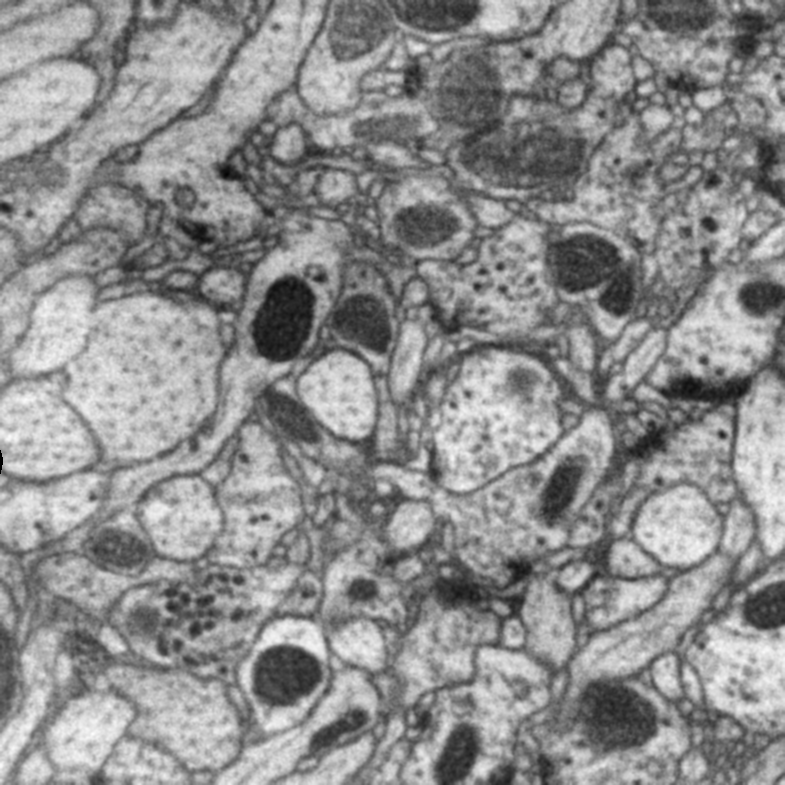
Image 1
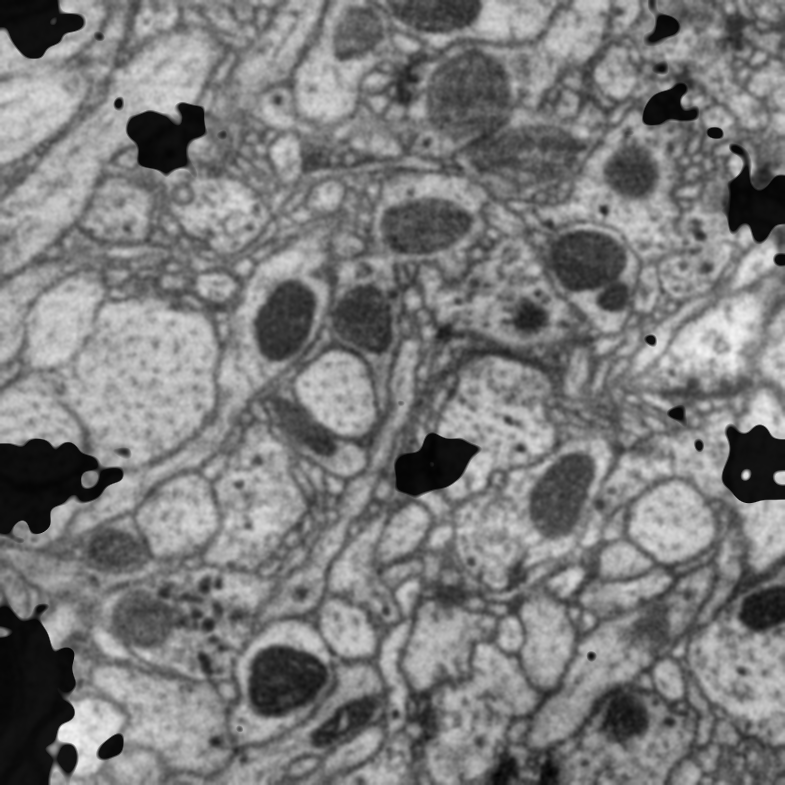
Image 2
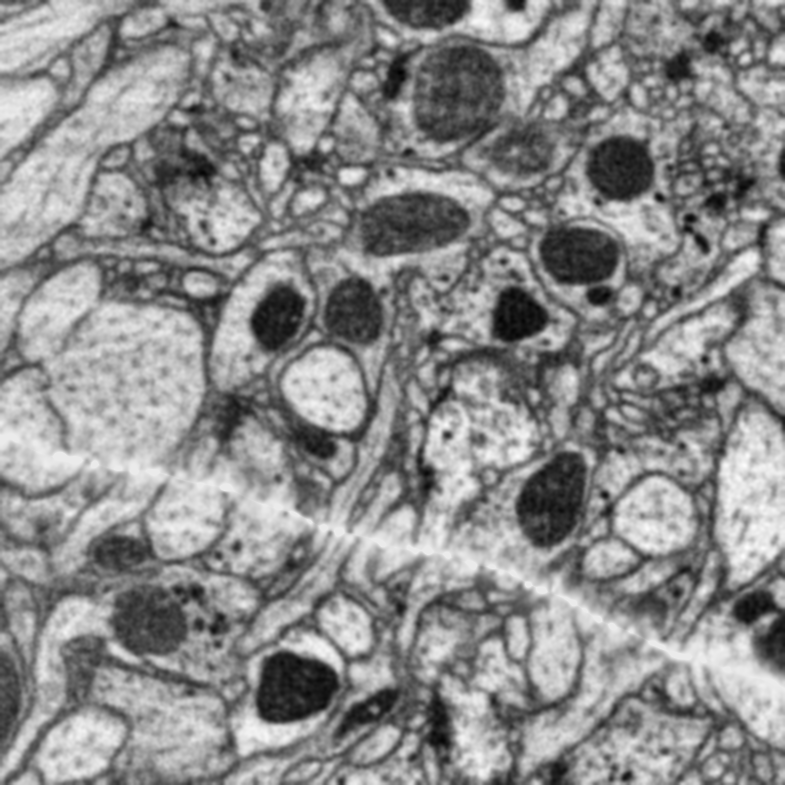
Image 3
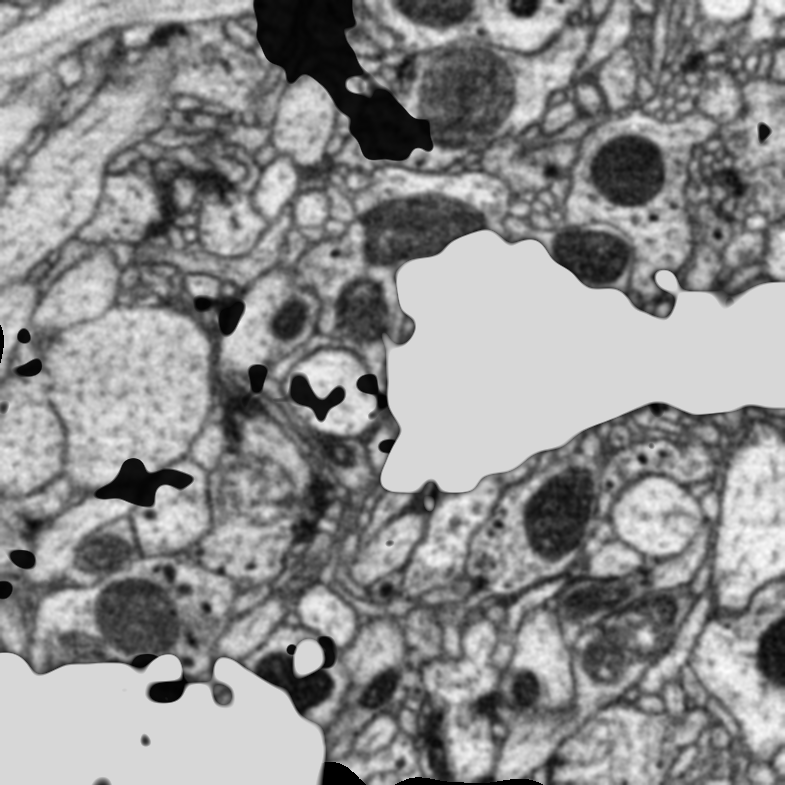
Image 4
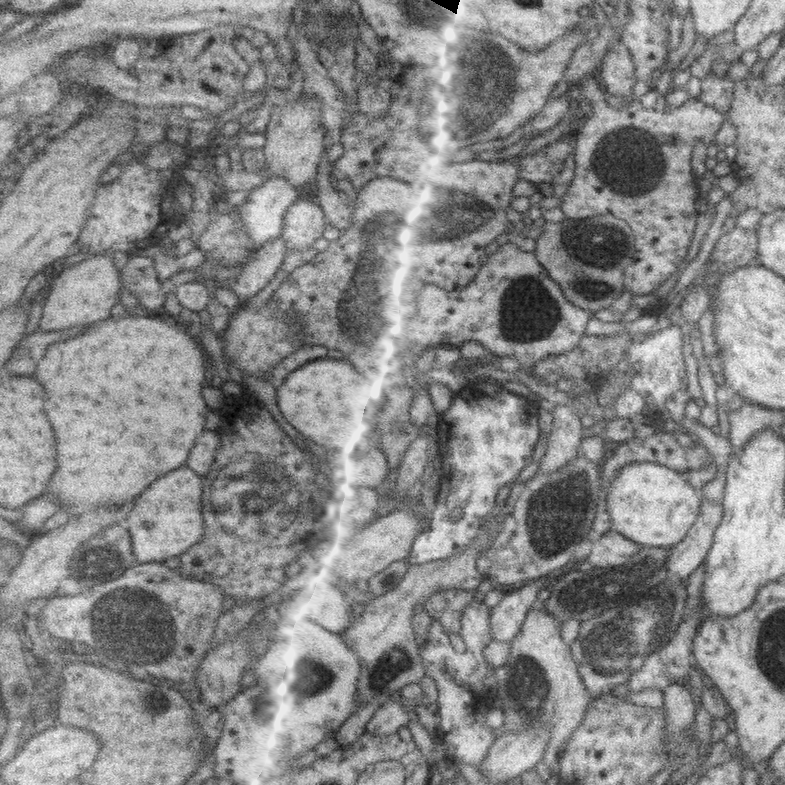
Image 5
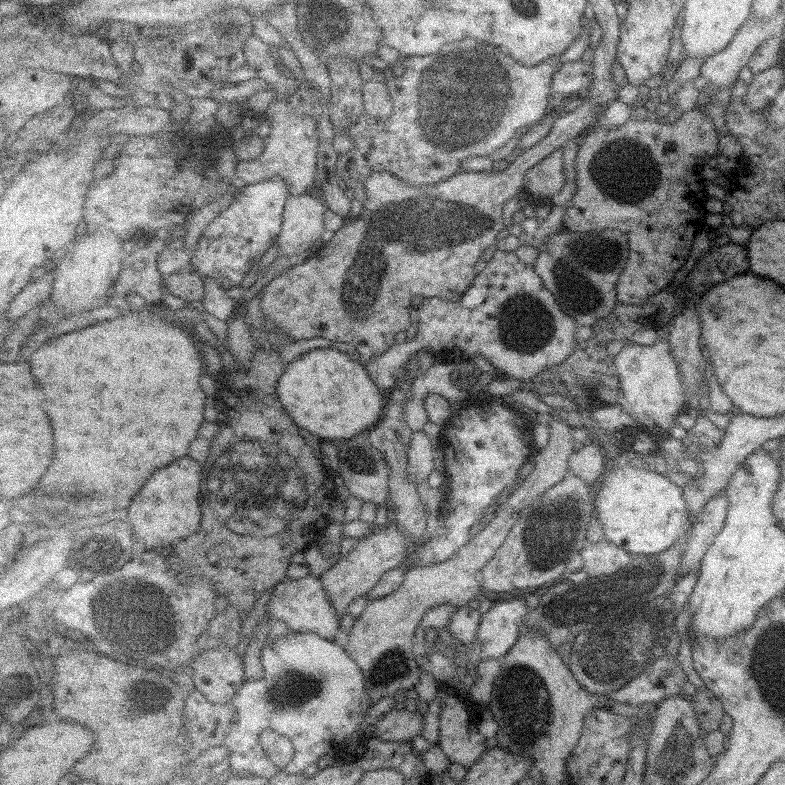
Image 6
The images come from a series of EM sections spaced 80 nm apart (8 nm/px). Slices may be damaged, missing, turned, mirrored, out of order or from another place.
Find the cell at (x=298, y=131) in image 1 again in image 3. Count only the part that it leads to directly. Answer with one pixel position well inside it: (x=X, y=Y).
(x=275, y=167)

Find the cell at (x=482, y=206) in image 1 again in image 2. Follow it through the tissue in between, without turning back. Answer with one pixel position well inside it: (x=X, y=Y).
(x=508, y=222)

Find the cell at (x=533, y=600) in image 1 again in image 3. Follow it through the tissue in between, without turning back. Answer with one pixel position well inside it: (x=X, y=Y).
(x=554, y=664)

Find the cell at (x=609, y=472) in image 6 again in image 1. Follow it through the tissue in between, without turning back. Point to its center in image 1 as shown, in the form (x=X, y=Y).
(x=678, y=526)

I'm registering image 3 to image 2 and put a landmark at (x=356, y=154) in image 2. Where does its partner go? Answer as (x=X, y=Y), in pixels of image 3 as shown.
(x=347, y=151)

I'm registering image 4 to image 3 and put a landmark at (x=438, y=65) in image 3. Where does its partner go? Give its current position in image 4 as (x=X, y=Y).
(x=447, y=68)

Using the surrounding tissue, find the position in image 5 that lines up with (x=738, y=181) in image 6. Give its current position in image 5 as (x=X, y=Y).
(x=740, y=172)

